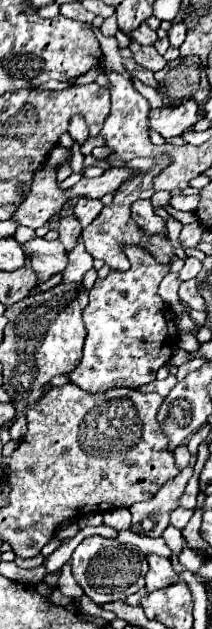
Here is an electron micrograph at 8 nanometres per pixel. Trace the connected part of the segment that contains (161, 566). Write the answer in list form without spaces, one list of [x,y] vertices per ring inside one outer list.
[[[148,554],[148,574],[146,574],[146,590],[154,592],[160,588],[168,588],[172,584],[178,582],[178,574],[172,568],[172,562],[168,558],[156,556],[156,554]]]

